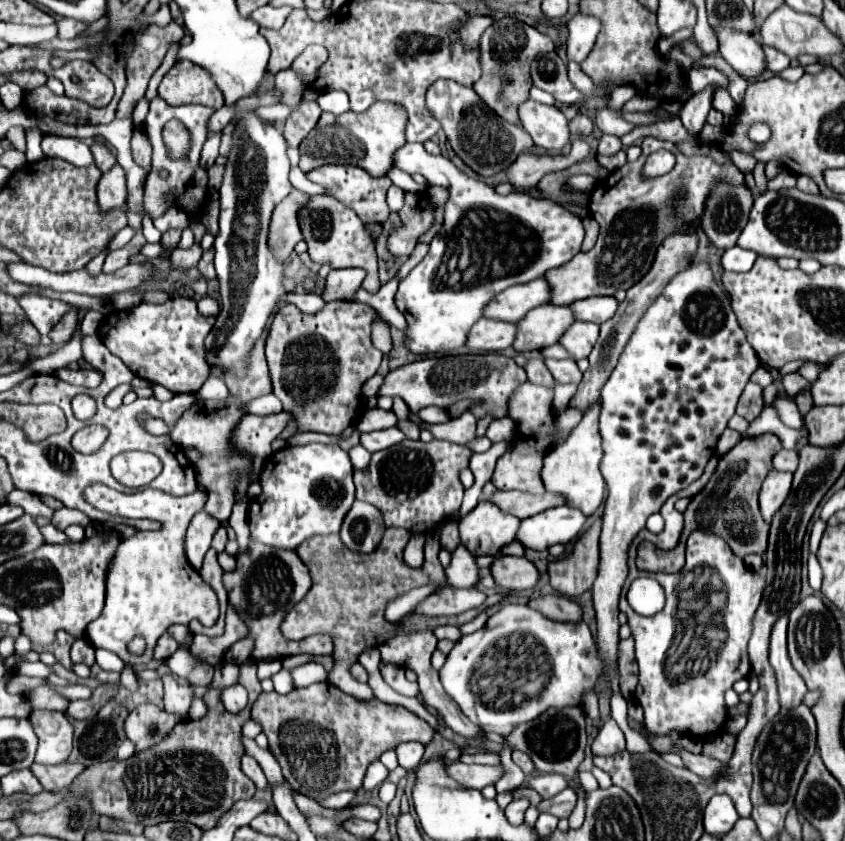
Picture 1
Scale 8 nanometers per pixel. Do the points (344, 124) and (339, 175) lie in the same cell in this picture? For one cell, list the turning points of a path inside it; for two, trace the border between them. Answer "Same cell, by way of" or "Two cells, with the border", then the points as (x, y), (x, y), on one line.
Two cells, with the border (306, 173), (326, 164), (343, 164), (364, 168), (364, 170), (368, 171), (368, 174), (375, 177), (387, 175)

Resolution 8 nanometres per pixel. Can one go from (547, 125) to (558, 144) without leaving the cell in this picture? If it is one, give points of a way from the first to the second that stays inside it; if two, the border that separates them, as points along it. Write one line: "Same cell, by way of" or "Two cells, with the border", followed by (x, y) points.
Same cell, by way of (559, 132)

